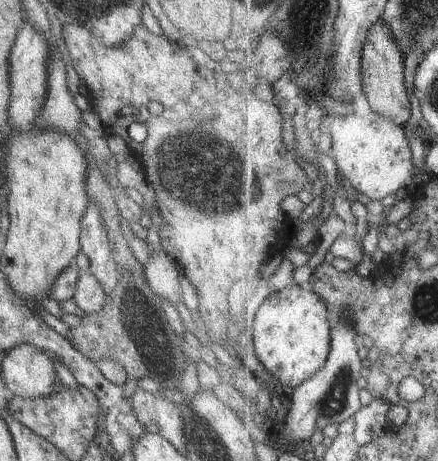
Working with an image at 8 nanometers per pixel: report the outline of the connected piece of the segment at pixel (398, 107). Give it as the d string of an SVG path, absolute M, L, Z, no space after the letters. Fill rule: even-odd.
M382 18L373 23L368 31L368 41L362 51L362 67L360 68L363 95L369 102L372 111L388 116L398 125L405 126L410 119L412 105L410 105L410 97L406 93L403 53Z

